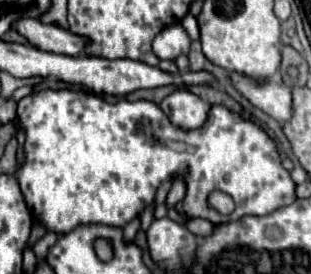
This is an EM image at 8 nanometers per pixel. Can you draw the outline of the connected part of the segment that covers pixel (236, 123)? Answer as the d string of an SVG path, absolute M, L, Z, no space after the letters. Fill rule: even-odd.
M43 90L39 94L25 96L19 100L19 122L25 128L25 144L23 144L23 162L17 166L17 180L21 192L27 200L33 218L43 224L49 232L67 234L79 224L109 224L109 226L125 226L133 216L137 216L147 204L153 202L157 186L163 180L177 174L187 182L187 196L183 200L183 210L189 216L205 218L213 224L225 224L239 220L247 214L263 216L281 206L289 206L295 202L295 182L289 172L281 166L275 142L253 122L243 120L233 114L225 106L211 106L207 128L185 132L181 128L173 128L167 116L159 110L157 104L139 100L129 102L121 100L117 104L109 104L95 94L85 90ZM213 190L221 190L229 194L235 202L235 210L229 216L219 214L209 208L207 194Z

